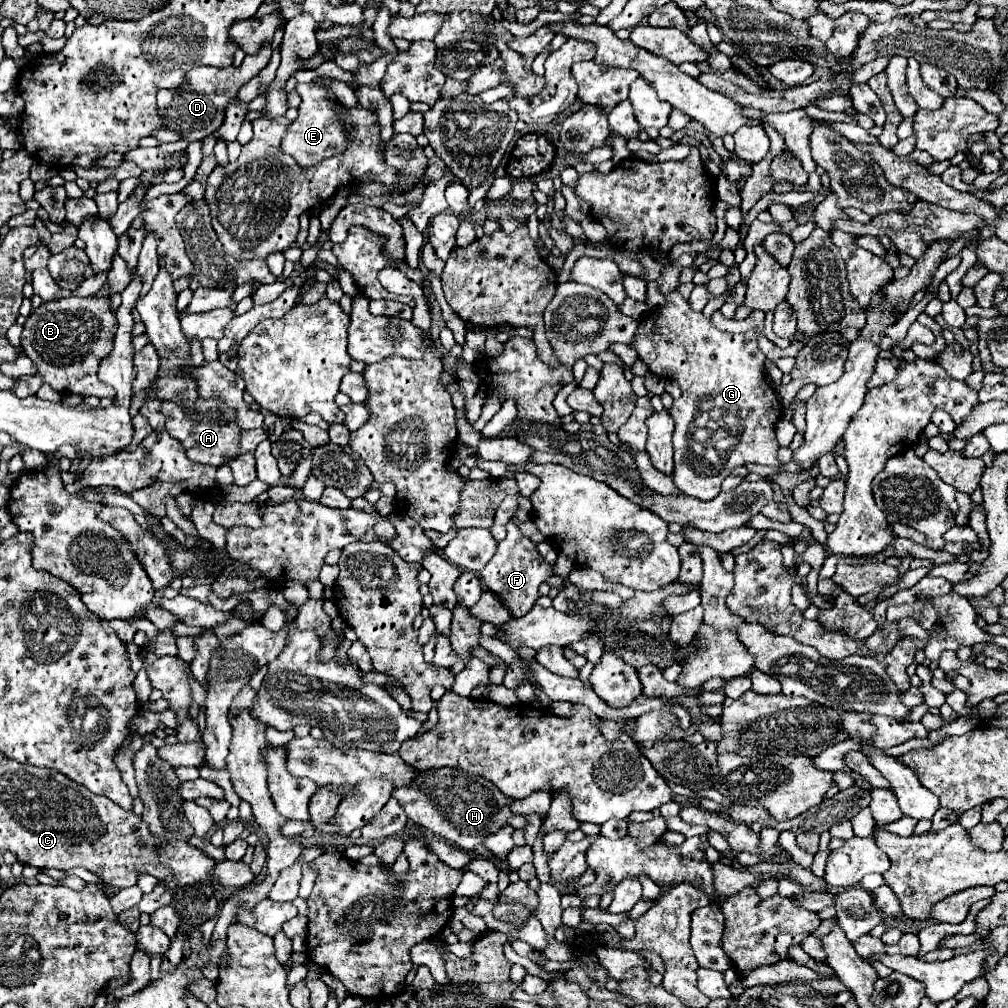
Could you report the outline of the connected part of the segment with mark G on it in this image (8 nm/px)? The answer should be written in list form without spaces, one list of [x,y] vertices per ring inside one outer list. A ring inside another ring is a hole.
[[[669,292],[665,294],[665,306],[651,310],[641,320],[631,348],[637,350],[639,360],[643,360],[653,374],[677,380],[681,386],[683,394],[669,410],[675,420],[673,482],[681,492],[699,500],[709,500],[717,496],[721,482],[735,466],[743,466],[747,462],[779,466],[779,442],[775,438],[775,422],[779,420],[779,414],[775,412],[773,418],[767,418],[765,406],[781,402],[765,380],[765,354],[757,346],[755,332],[719,332],[709,326],[709,318],[705,318],[703,312],[693,312],[679,292]],[[697,412],[707,412],[709,422],[717,422],[717,428],[723,430],[721,440],[703,444],[693,436],[697,430]],[[699,444],[701,458],[697,458]]]

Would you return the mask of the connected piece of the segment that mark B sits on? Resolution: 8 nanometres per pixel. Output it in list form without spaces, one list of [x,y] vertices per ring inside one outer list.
[[[61,298],[47,302],[31,312],[21,334],[21,346],[25,354],[37,364],[37,376],[23,376],[13,388],[15,396],[31,396],[43,382],[51,384],[61,394],[81,394],[97,398],[115,398],[115,390],[99,380],[99,366],[113,350],[113,338],[117,332],[115,314],[109,308],[109,298]]]

